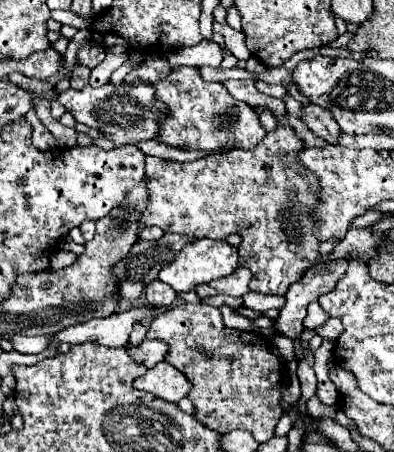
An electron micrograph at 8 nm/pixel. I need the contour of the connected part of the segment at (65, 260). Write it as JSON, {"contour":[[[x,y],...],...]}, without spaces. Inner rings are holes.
{"contour":[[[58,249],[50,257],[50,266],[53,270],[60,270],[74,263],[77,255],[66,250]]]}

